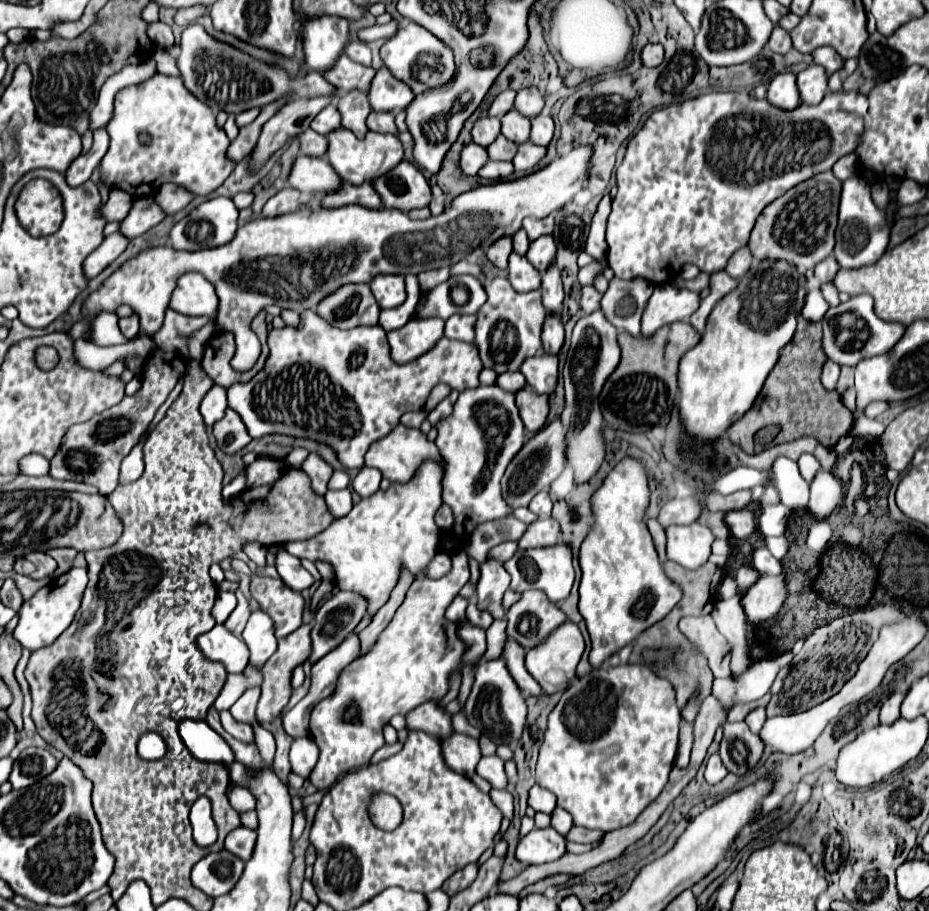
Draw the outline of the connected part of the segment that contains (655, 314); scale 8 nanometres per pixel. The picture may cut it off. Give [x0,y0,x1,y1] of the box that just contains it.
[641,285,699,337]

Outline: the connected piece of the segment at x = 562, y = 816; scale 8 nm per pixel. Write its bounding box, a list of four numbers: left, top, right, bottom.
[551,807,573,837]

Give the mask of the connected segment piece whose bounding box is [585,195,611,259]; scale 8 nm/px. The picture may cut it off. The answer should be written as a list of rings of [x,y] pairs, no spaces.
[[[605,195],[599,203],[599,209],[593,217],[591,223],[591,233],[589,239],[585,243],[585,251],[593,257],[593,259],[605,259],[607,253],[607,241],[605,241],[605,229],[607,229],[607,217],[611,213],[611,197]]]

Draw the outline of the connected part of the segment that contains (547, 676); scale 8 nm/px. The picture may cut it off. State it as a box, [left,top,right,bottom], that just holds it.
[525,621,585,693]

